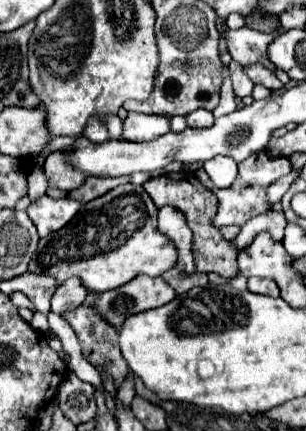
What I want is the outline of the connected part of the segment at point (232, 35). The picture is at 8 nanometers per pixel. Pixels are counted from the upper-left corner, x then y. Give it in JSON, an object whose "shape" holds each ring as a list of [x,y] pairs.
{"shape":[[[217,17],[217,31],[225,35],[227,49],[231,57],[239,65],[249,65],[249,63],[265,63],[273,67],[267,59],[267,47],[281,31],[273,33],[259,33],[251,27],[241,27],[241,29],[229,29],[223,17]]]}

